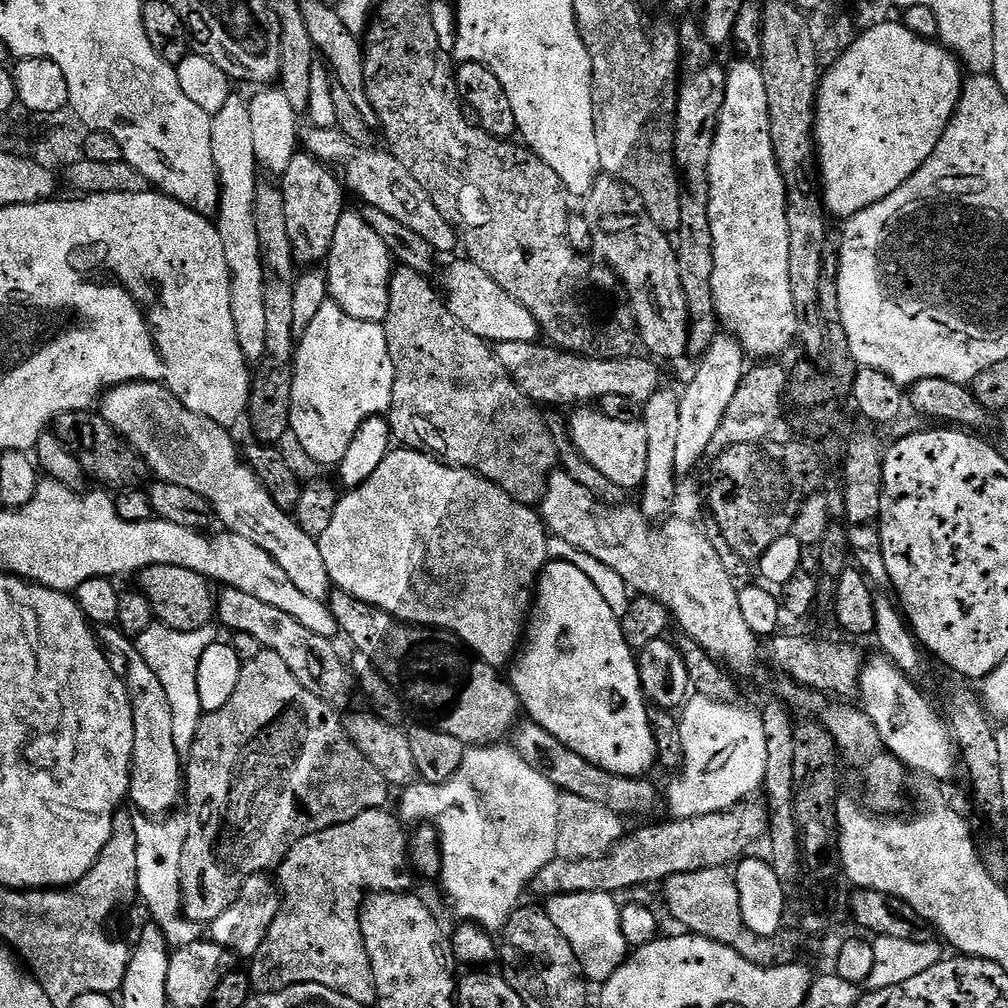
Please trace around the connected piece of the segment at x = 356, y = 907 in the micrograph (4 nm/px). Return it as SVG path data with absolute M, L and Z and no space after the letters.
M375 808L358 814L358 818L350 822L310 834L292 847L278 869L278 884L282 889L280 913L274 918L262 946L250 960L252 986L256 992L277 992L291 984L318 982L318 986L338 990L346 994L346 998L354 998L354 1002L362 1002L365 1006L377 1003L370 954L366 952L362 936L360 910L366 894L406 892L413 887L410 836L407 831L404 833L403 827L399 815L392 813L391 816L388 810Z

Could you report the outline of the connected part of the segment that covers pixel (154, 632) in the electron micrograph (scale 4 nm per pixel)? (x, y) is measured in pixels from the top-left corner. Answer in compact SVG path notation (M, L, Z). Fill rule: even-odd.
M156 622L141 636L135 637L137 650L142 658L146 658L150 670L158 674L158 682L162 682L166 698L170 698L170 714L174 714L174 746L178 746L181 754L186 754L194 746L198 722L205 714L202 701L198 698L198 662L202 662L202 654L206 654L206 650L217 643L218 636L214 629L209 626L193 632L179 632Z

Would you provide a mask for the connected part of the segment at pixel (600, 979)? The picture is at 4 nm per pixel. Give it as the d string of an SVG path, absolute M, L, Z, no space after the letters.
M610 892L562 894L549 896L546 900L550 922L554 922L562 938L570 942L584 972L584 979L596 986L603 985L605 980L611 978L630 955L626 934L622 932L621 905L616 904L616 900L617 897Z

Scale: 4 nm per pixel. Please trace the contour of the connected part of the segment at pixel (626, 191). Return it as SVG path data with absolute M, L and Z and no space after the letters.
M601 175L583 204L582 214L590 222L590 230L594 230L595 255L601 256L599 259L629 292L630 316L636 321L639 343L645 344L657 361L682 359L684 352L689 351L688 303L678 270L676 248L673 241L672 244L668 241L671 240L669 233L662 231L650 218L640 195L615 176Z

